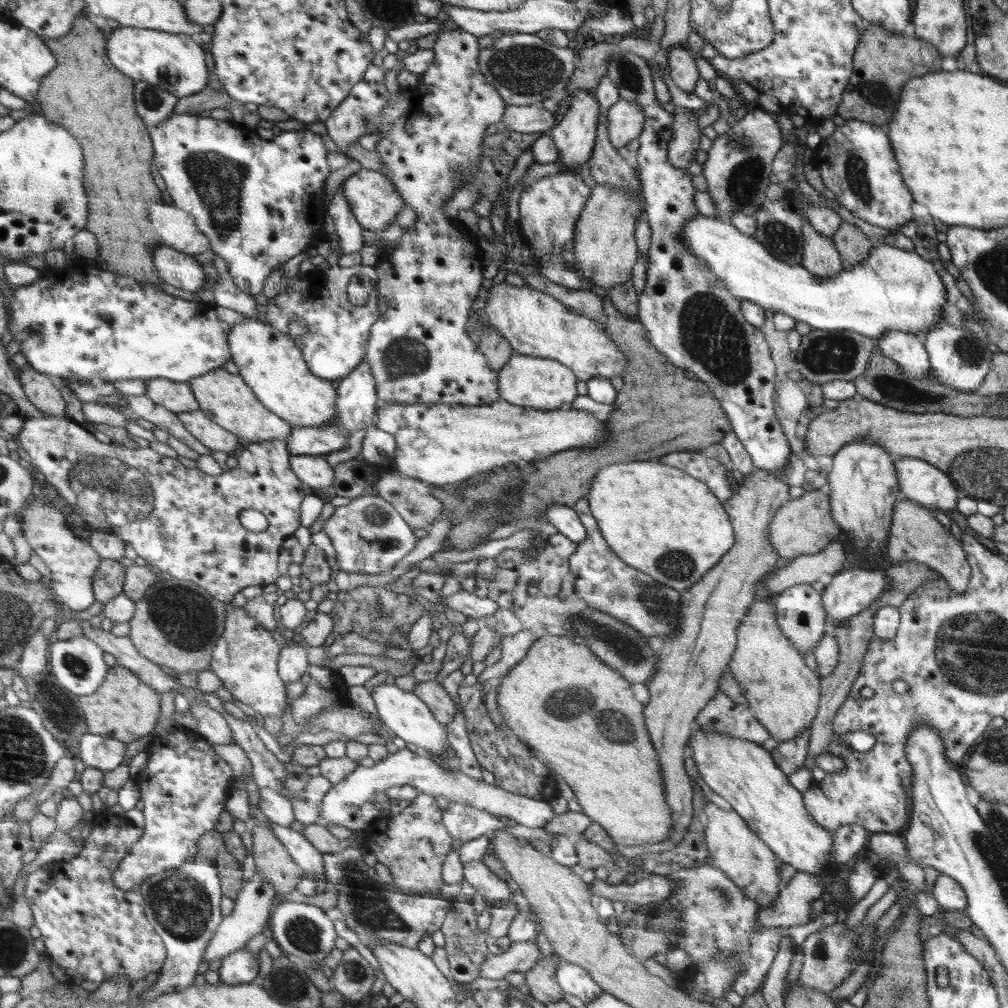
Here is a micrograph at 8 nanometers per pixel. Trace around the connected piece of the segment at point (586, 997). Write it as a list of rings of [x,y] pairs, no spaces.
[[[560,959],[555,978],[564,993],[573,994],[586,1004],[593,998],[598,998],[599,994],[604,992],[603,987],[595,981],[588,970],[564,959]]]

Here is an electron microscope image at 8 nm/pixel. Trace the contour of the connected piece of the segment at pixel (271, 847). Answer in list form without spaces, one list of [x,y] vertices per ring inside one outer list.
[[[268,826],[254,827],[251,833],[257,874],[269,880],[278,893],[293,891],[296,884],[305,877],[305,872]]]

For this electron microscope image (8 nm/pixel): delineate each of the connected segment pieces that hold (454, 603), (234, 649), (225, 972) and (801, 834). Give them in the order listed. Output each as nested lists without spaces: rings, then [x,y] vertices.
[[[460,589],[459,591],[440,598],[440,606],[461,612],[472,620],[481,620],[483,616],[494,614],[499,605],[491,598],[480,598],[473,592]]]
[[[232,602],[228,605],[230,614],[227,630],[215,650],[211,668],[224,680],[224,687],[233,694],[235,699],[248,704],[263,716],[281,716],[282,718],[290,702],[287,698],[285,683],[278,674],[282,650],[272,637],[272,633],[246,614],[244,606],[238,607]]]
[[[245,946],[222,961],[220,980],[226,984],[252,983],[257,980],[260,963],[258,955],[250,953]]]
[[[697,730],[688,746],[693,751],[694,764],[706,784],[731,804],[733,810],[741,815],[751,829],[775,851],[779,860],[783,861],[785,865],[793,866],[797,871],[803,870],[808,874],[815,874],[815,876],[821,876],[821,872],[825,872],[829,868],[834,832],[830,832],[815,821],[805,807],[804,794],[790,784],[788,774],[775,763],[772,755],[762,745],[729,734],[719,732],[707,734],[703,730]]]

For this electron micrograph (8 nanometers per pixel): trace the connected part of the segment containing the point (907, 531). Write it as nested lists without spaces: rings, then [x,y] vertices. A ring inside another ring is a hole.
[[[902,497],[900,502],[896,502],[888,554],[892,565],[899,565],[905,560],[915,560],[929,566],[941,573],[947,580],[948,586],[959,593],[967,589],[971,580],[971,565],[963,550],[962,542],[932,515],[931,508],[910,499]]]

